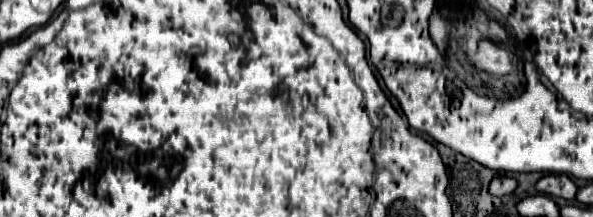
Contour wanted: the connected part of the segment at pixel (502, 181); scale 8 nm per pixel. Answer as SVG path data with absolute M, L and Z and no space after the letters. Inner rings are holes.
M497 176L497 178L493 178L493 182L489 184L489 192L491 192L493 196L511 194L515 188L517 188L517 180L511 178L511 176Z

